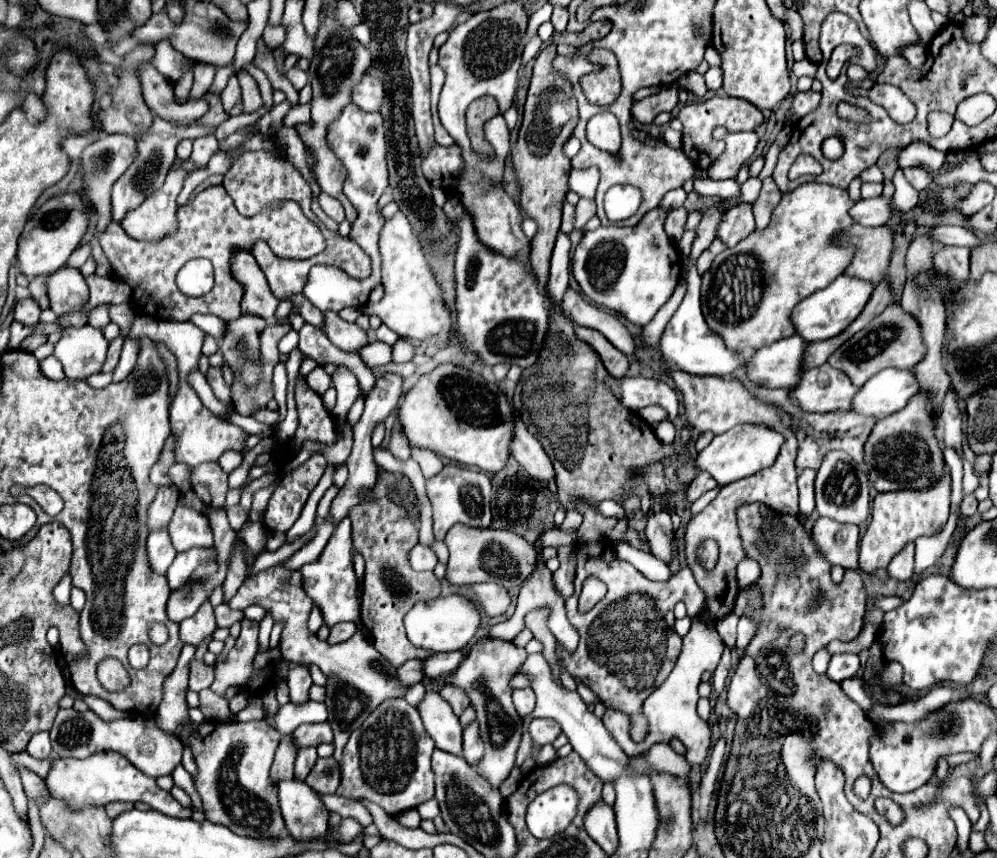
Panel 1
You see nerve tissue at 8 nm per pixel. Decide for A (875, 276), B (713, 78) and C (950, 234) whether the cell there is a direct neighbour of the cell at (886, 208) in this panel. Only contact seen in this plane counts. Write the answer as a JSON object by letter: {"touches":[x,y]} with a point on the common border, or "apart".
{"A":{"touches":[869,226]},"B":"apart","C":"apart"}

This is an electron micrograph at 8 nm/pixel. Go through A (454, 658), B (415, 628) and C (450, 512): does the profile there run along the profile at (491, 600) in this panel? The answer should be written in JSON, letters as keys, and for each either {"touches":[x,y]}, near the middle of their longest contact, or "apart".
{"A":"apart","B":{"touches":[478,606]},"C":"apart"}

